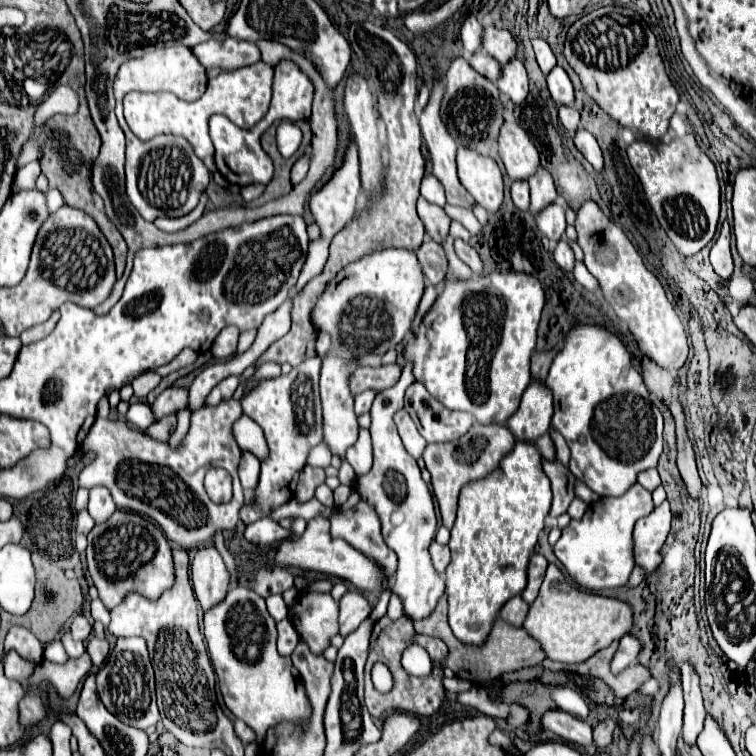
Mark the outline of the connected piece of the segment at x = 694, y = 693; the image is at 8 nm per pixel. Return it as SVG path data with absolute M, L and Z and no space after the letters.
M682 662L682 686L684 686L684 728L682 738L690 746L696 742L698 732L702 732L706 710L702 706L702 694L700 694L700 682L694 666L690 662Z

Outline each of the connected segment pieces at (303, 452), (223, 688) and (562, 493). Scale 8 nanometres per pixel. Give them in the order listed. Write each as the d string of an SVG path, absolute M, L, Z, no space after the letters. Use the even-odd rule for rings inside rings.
M320 356L308 358L300 366L292 368L288 376L264 380L242 398L244 414L260 424L270 446L270 458L262 462L260 484L254 490L254 498L258 502L252 506L246 504L240 510L240 518L244 524L264 518L274 506L284 504L294 496L294 488L304 468L308 450L318 442L322 442L322 408L320 408L320 394L318 394L320 364L322 364Z
M246 586L230 588L226 598L218 602L210 612L204 612L204 636L208 646L208 656L212 660L212 668L218 676L220 692L224 696L226 706L230 712L244 720L256 734L258 744L264 742L266 730L283 721L289 721L304 726L310 718L310 702L304 690L304 684L296 672L296 668L290 664L288 656L280 656L276 650L276 622L266 610L266 602L262 596L258 596L254 590Z
M544 460L544 472L548 474L550 482L552 482L552 492L554 492L554 500L552 500L552 508L550 508L550 516L560 516L562 512L568 510L570 502L574 500L574 474L562 466L558 460L556 462L548 462Z

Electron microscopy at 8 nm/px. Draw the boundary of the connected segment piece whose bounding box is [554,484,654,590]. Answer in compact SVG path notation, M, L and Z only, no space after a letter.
M634 484L622 496L606 496L590 504L580 520L570 520L562 530L560 540L554 544L554 554L570 574L570 578L586 590L604 590L624 586L634 568L632 554L632 530L638 518L648 516L654 510L652 494Z

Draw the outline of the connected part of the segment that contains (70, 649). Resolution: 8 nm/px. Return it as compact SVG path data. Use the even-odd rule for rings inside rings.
M64 630L62 636L60 636L60 640L62 640L64 650L66 650L66 654L68 654L70 658L78 658L78 656L84 654L84 642L74 640L74 638L70 636L70 630Z

